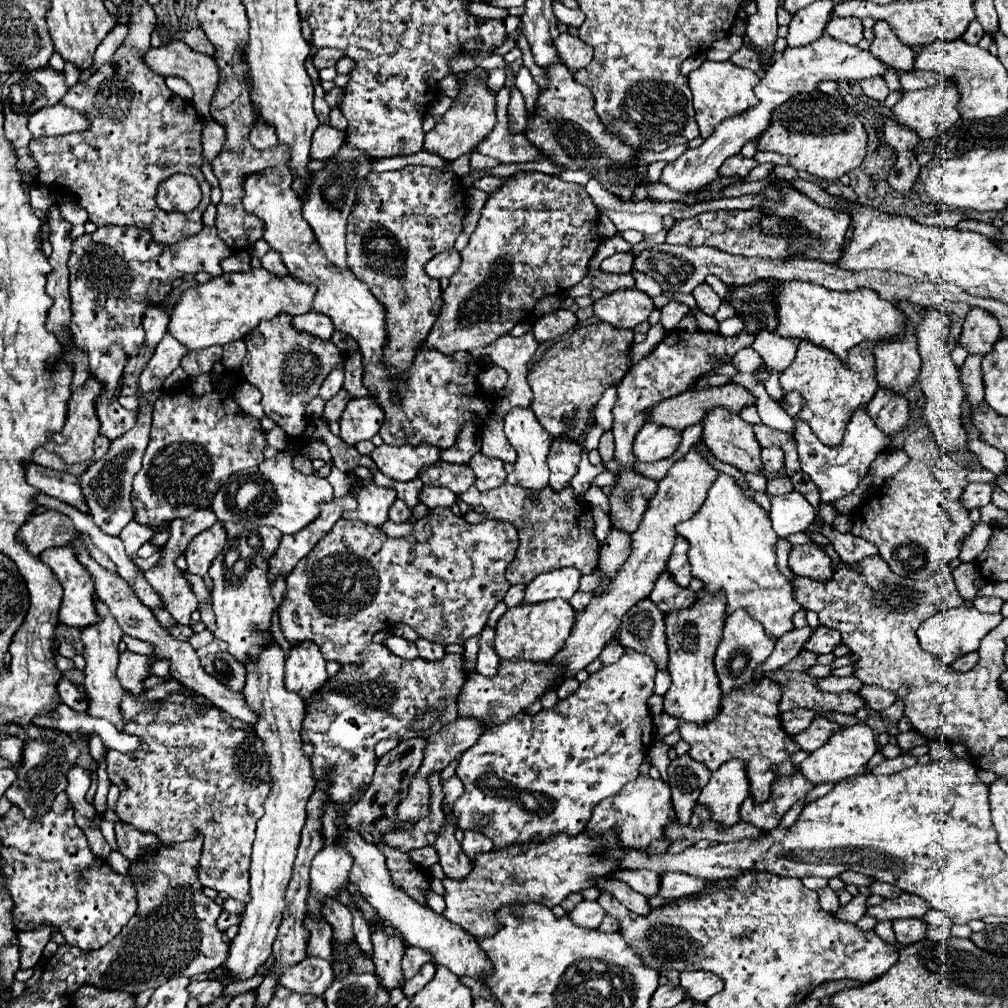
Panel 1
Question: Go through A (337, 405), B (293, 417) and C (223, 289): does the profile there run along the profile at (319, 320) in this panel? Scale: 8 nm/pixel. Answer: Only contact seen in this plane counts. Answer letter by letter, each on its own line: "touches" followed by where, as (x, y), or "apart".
A: apart
B: touches (306, 332)
C: touches (301, 313)

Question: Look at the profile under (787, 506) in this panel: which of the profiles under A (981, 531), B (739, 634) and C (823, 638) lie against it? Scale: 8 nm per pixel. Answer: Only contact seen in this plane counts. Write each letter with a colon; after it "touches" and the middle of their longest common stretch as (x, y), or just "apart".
A: apart
B: apart
C: apart

